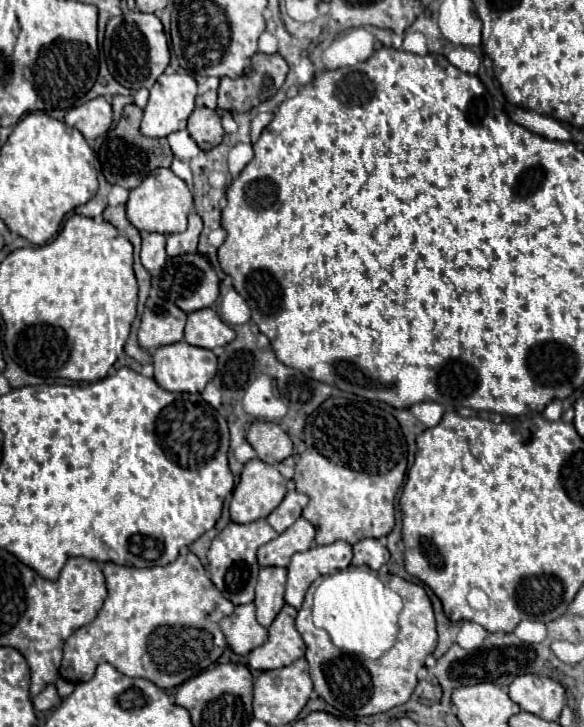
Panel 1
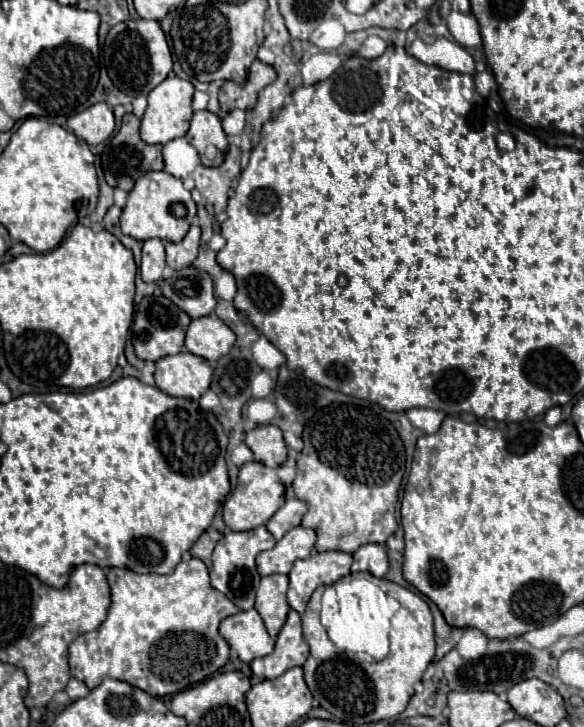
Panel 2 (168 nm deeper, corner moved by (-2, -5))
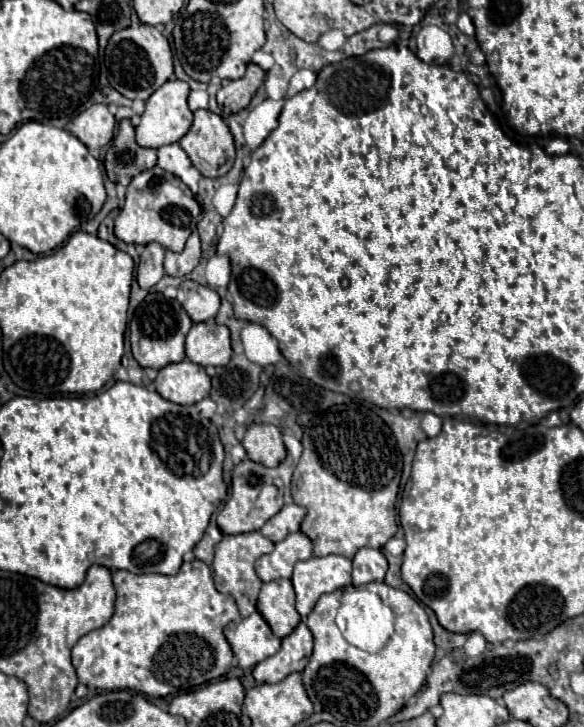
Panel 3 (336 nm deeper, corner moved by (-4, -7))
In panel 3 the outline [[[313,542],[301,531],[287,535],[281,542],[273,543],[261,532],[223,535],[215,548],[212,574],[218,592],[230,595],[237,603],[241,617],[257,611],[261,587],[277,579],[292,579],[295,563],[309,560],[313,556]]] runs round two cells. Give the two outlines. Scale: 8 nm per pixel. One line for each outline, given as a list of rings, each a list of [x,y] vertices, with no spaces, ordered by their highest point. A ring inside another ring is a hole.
[[[258,531],[223,535],[221,542],[216,545],[211,565],[215,588],[218,592],[230,595],[235,599],[241,617],[249,616],[257,611],[257,601],[264,583],[257,577],[255,562],[273,550],[274,543]]]
[[[301,531],[287,535],[274,543],[274,550],[255,562],[255,572],[263,583],[277,579],[292,579],[295,563],[313,556],[313,542]]]

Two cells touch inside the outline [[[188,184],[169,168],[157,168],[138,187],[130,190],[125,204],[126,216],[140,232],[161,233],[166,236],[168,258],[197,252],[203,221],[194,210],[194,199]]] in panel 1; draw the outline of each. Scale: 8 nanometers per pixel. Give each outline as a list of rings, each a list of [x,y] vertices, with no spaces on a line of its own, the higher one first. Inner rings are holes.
[[[157,168],[138,187],[130,190],[125,204],[126,216],[140,232],[169,234],[187,229],[188,215],[194,211],[194,199],[188,184],[169,168]]]
[[[196,211],[188,215],[187,229],[181,233],[166,236],[166,255],[168,258],[197,252],[197,244],[203,229],[203,221]]]

